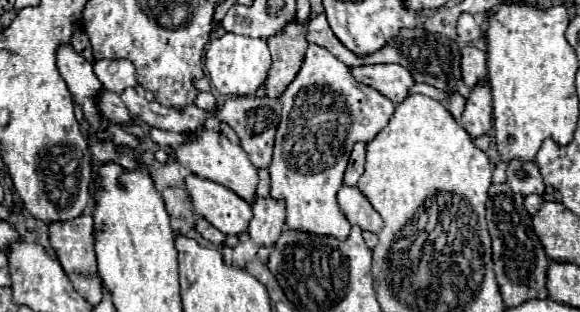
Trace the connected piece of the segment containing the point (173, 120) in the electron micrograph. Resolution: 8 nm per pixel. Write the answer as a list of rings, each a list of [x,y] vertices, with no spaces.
[[[126,88],[120,94],[122,102],[130,110],[130,116],[134,120],[142,120],[152,128],[162,128],[170,132],[188,132],[188,130],[197,130],[203,128],[208,111],[198,108],[194,104],[184,106],[184,108],[166,108],[162,104],[148,102],[144,94],[136,88]]]

